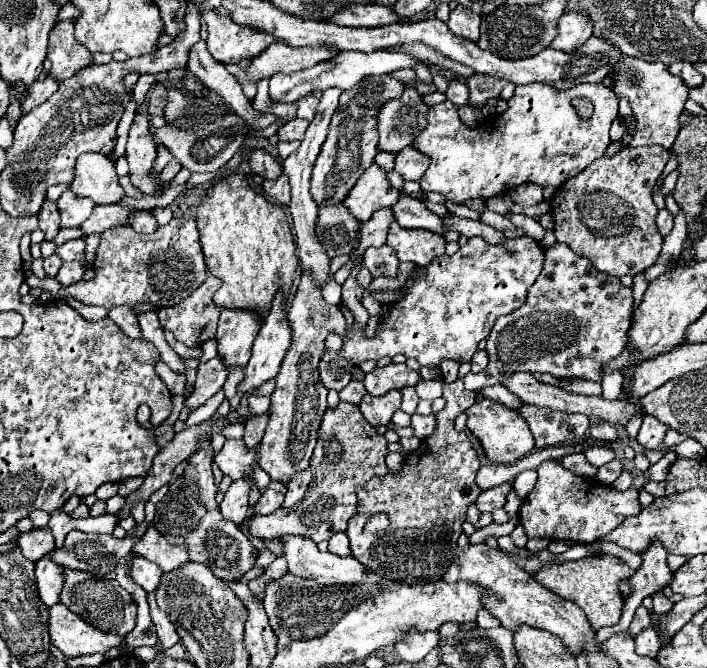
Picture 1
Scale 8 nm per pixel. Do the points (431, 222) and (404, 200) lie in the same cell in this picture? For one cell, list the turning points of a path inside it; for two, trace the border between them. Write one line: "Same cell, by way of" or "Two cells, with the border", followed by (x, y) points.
Same cell, by way of (424, 217)

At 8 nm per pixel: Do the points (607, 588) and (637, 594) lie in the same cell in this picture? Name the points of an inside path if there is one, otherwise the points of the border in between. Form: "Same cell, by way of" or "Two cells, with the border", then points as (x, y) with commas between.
Two cells, with the border (596, 630), (599, 630), (600, 628), (606, 626), (613, 626), (615, 625), (615, 623), (619, 622), (619, 619), (622, 615), (625, 600)

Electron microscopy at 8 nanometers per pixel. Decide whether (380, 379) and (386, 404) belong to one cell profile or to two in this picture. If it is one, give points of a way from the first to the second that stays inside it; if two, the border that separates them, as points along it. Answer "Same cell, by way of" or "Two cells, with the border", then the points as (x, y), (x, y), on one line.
Two cells, with the border (367, 394), (381, 396), (386, 395), (387, 393), (389, 393), (389, 391), (392, 390), (397, 390), (401, 392)

